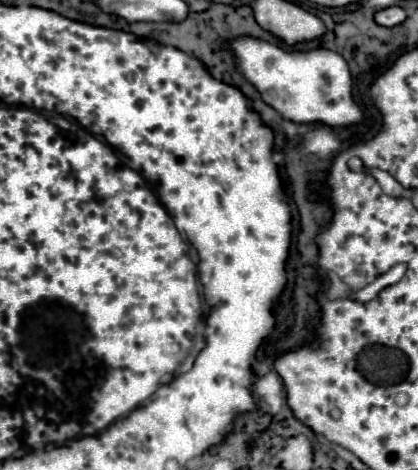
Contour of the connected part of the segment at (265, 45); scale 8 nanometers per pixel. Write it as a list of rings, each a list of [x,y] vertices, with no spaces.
[[[249,35],[233,39],[229,51],[237,55],[237,69],[281,117],[295,123],[323,123],[329,127],[361,121],[361,109],[351,97],[351,73],[339,53],[321,47],[311,51],[285,51],[263,39],[249,39]]]

